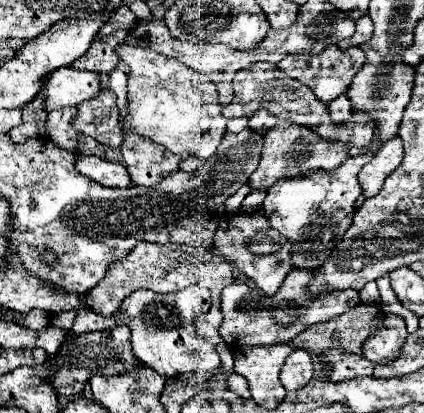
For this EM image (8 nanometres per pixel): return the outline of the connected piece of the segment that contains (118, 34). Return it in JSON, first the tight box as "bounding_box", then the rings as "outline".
{"bounding_box":[71,29,125,73],"outline":[[[119,29],[111,35],[105,35],[105,37],[97,37],[97,39],[93,39],[87,53],[83,53],[83,57],[73,61],[71,67],[83,69],[83,71],[93,71],[93,73],[113,71],[117,67],[115,45],[119,45],[119,43],[125,43],[125,31],[123,29]]]}

